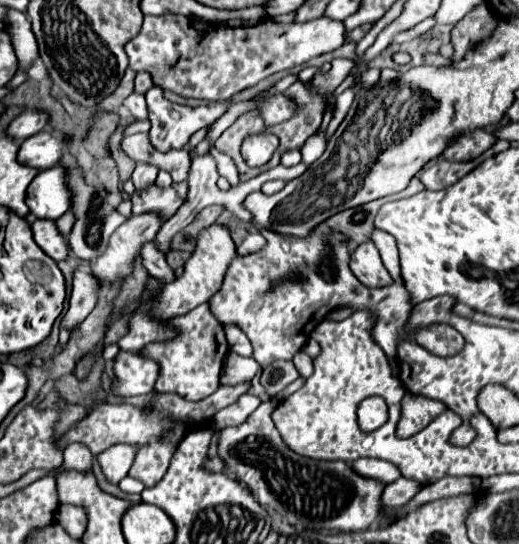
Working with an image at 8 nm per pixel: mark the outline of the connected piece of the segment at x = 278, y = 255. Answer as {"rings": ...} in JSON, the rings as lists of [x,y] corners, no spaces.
{"rings":[[[413,177],[413,181],[401,193],[341,211],[321,223],[307,239],[277,235],[277,241],[281,241],[279,249],[275,249],[275,235],[263,229],[261,235],[267,239],[267,245],[259,253],[235,257],[231,261],[221,289],[209,299],[211,313],[223,325],[233,323],[247,335],[253,345],[253,359],[261,365],[269,365],[275,359],[293,359],[293,355],[307,343],[311,329],[321,323],[325,315],[337,305],[371,309],[377,315],[373,337],[389,359],[397,357],[397,345],[403,339],[411,339],[439,357],[451,357],[459,353],[463,349],[463,337],[451,325],[439,323],[429,325],[427,329],[413,331],[407,327],[413,303],[403,285],[403,279],[391,283],[389,287],[371,289],[357,281],[357,277],[349,269],[349,257],[355,247],[371,239],[371,233],[375,229],[373,221],[379,207],[387,201],[411,197],[419,191],[423,191],[423,185],[417,177]]]}

